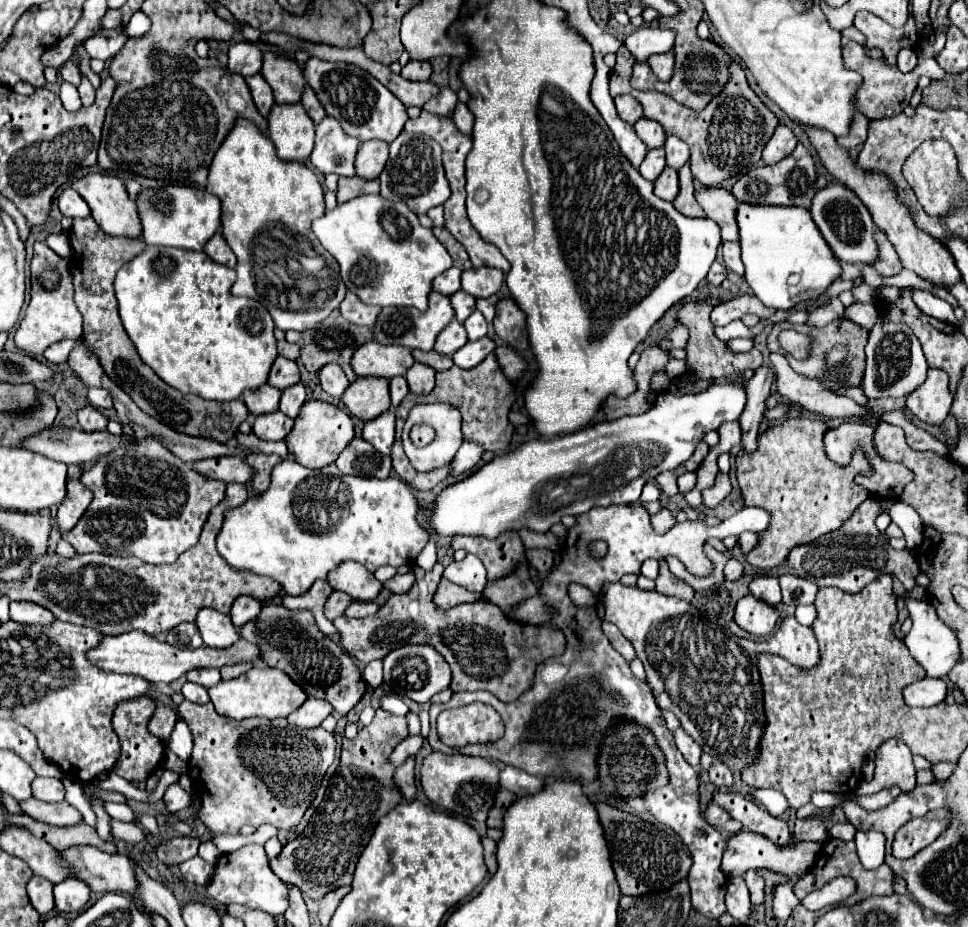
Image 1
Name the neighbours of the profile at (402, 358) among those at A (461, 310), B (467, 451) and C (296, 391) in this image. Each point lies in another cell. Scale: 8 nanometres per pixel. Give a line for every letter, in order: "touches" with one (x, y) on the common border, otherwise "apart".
A: apart
B: apart
C: apart

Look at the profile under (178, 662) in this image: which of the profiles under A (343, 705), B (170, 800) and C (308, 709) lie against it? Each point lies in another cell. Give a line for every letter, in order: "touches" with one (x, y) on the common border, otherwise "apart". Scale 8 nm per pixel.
A: touches (252, 644)
B: apart
C: apart

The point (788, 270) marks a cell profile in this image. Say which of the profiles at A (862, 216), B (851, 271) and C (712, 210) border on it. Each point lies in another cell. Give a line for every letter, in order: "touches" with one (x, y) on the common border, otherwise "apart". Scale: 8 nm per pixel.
A: touches (821, 234)
B: touches (840, 267)
C: touches (736, 223)

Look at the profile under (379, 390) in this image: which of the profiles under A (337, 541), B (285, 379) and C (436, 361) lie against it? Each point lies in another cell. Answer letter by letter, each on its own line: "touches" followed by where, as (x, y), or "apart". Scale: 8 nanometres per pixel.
A: apart
B: apart
C: apart

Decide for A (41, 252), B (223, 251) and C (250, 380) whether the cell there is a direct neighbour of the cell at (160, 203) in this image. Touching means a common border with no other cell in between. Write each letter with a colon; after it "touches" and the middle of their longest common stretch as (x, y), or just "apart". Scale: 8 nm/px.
A: apart
B: touches (210, 239)
C: touches (174, 247)

